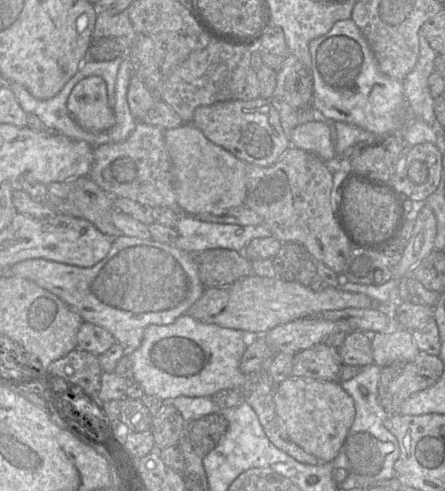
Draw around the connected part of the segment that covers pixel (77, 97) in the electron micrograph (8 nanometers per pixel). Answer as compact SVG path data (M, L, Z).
M90 76L80 80L72 89L67 108L88 132L103 132L115 124L113 108L109 105L103 78Z

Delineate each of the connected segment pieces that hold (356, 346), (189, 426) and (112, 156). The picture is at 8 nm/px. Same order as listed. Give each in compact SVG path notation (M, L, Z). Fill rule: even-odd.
M362 331L348 333L338 351L343 365L366 367L374 363L371 337Z
M210 413L186 422L186 432L194 451L203 458L225 436L229 427L228 420L221 414Z
M137 121L134 131L125 141L94 148L94 162L88 176L112 197L128 198L150 207L177 209L165 130Z

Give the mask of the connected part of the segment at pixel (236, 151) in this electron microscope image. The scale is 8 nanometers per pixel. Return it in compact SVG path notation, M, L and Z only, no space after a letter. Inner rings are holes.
M262 97L247 101L234 100L199 106L194 111L192 123L210 141L247 164L269 167L280 159L291 146L282 129L275 101Z

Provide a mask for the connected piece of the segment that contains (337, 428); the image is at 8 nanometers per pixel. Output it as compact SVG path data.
M290 376L276 386L273 401L295 444L320 462L331 462L337 457L356 416L354 400L340 382Z

